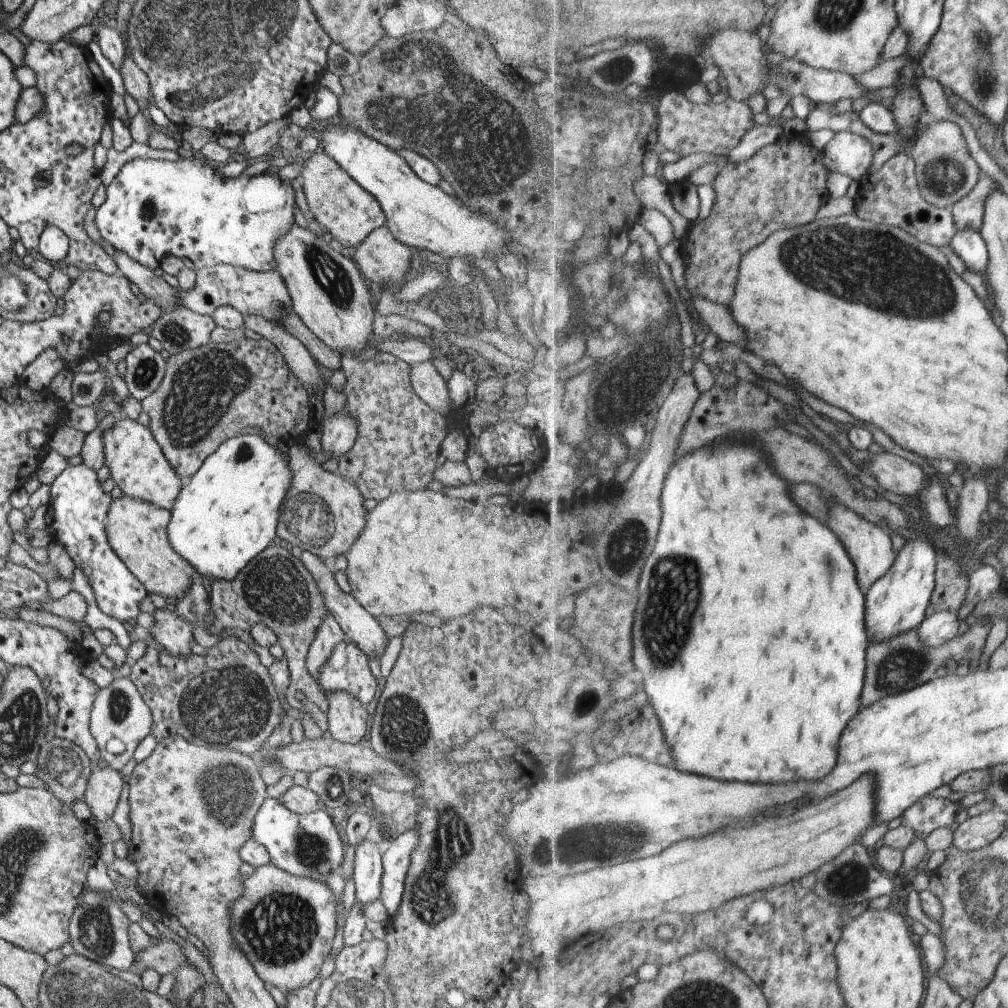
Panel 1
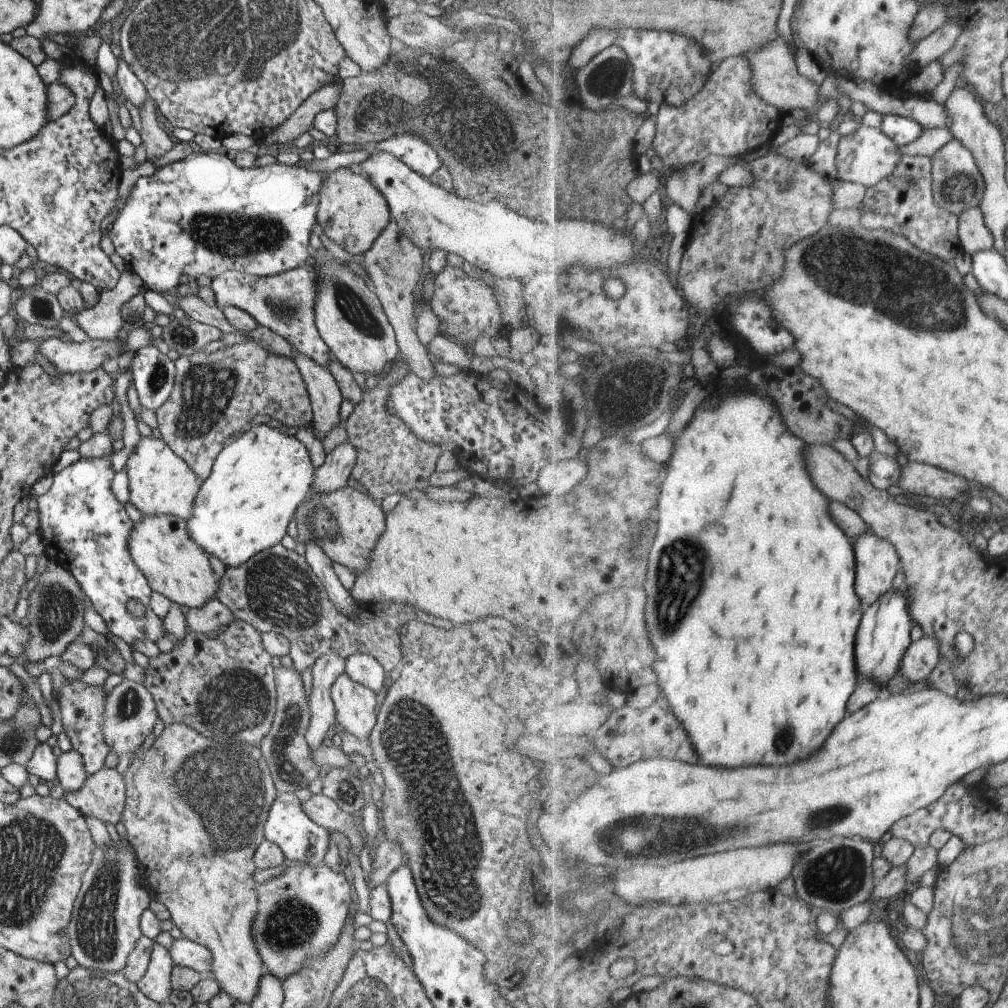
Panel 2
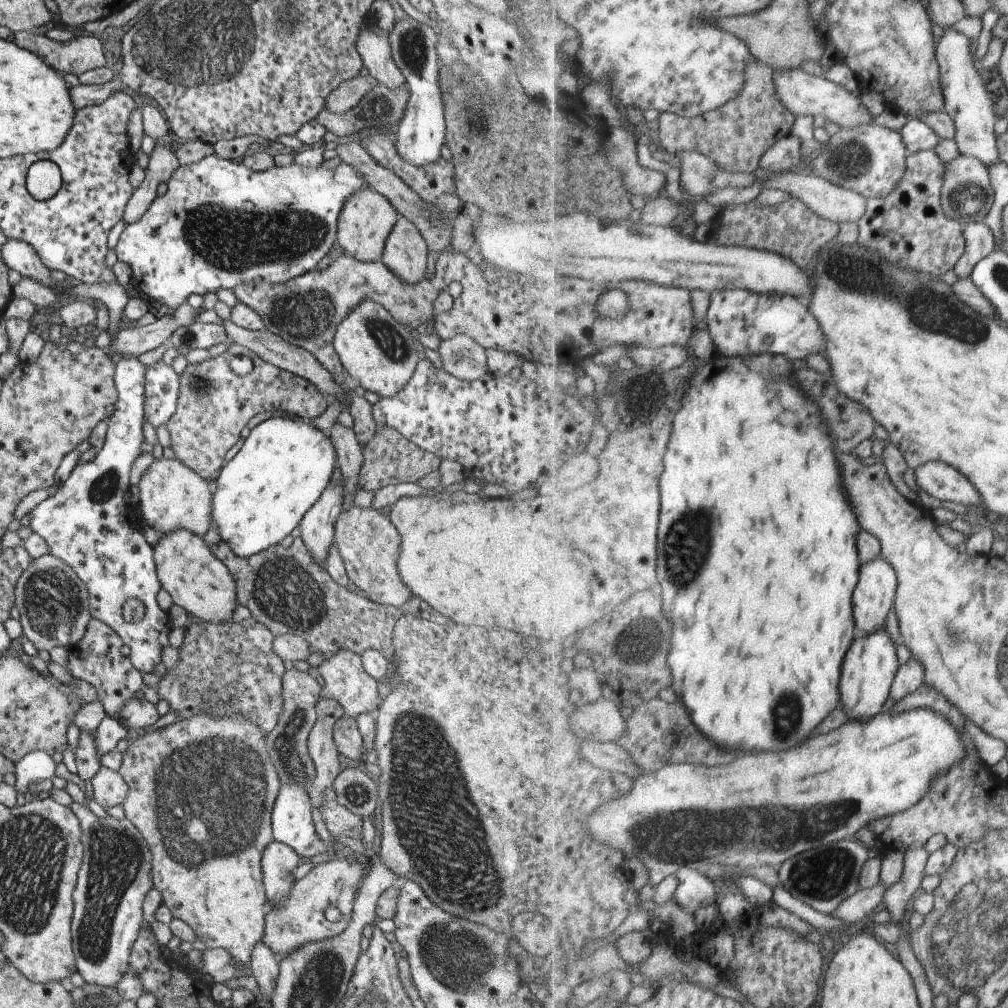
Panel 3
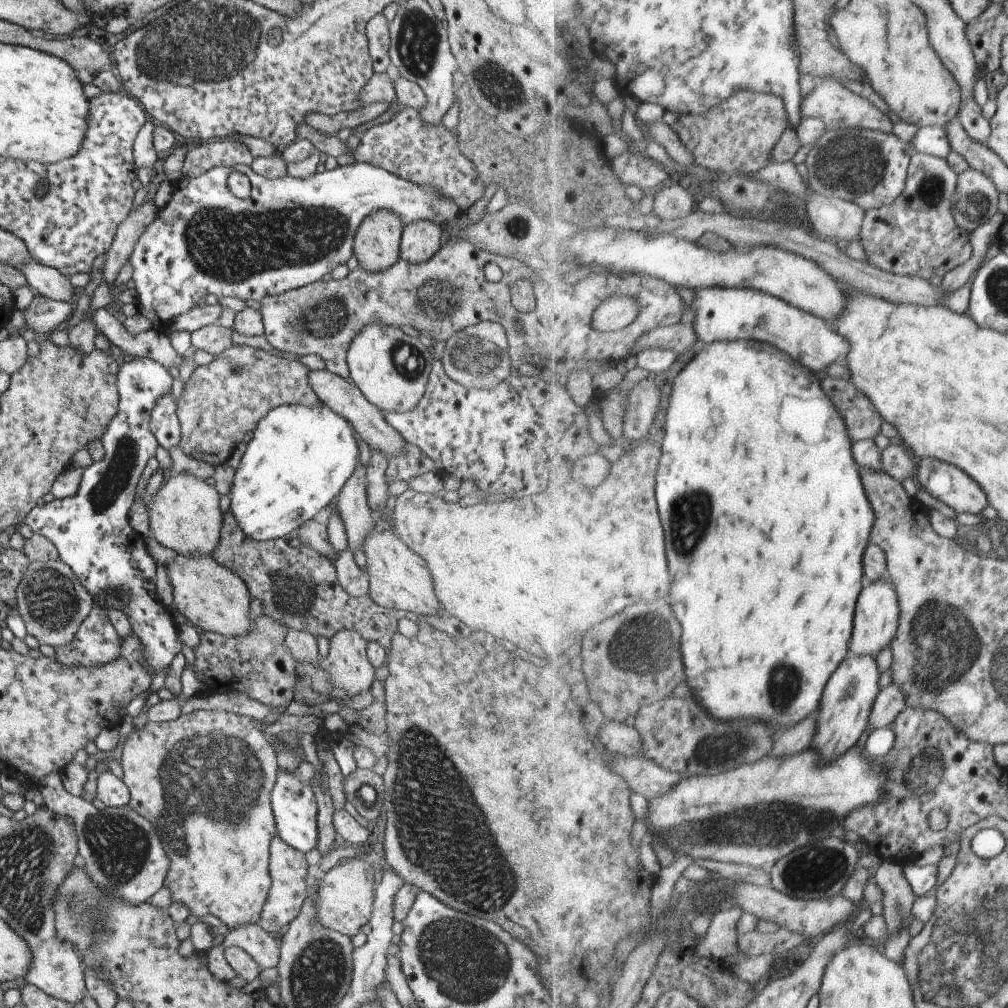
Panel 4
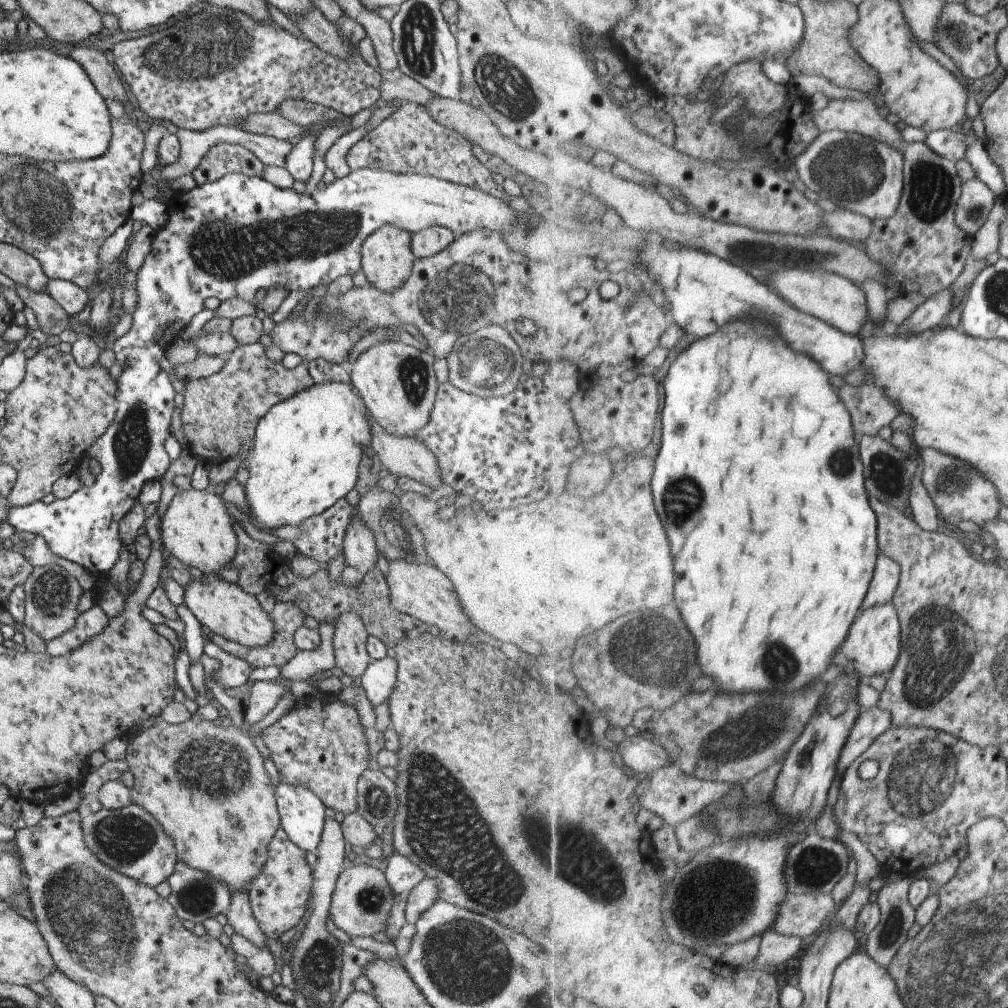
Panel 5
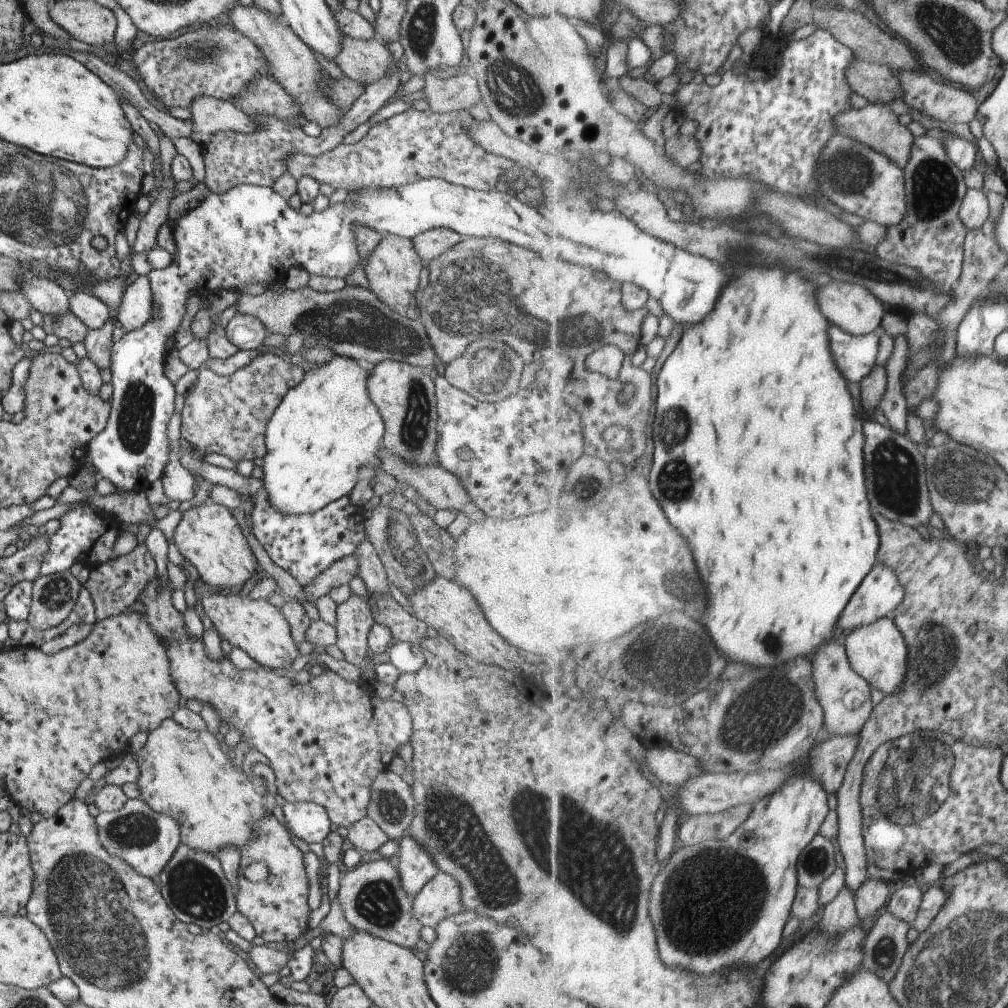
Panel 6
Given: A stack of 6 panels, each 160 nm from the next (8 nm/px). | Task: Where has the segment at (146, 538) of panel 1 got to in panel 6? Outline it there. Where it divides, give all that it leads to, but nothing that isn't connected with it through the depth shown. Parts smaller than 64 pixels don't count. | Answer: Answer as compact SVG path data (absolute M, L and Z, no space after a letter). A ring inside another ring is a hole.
M236 591L222 596L214 593L200 596L203 614L211 622L220 640L226 640L231 647L237 647L251 660L261 664L265 669L283 668L290 671L291 662L300 657L297 645L289 634L289 625L279 609L265 600L251 600L248 596L240 596Z

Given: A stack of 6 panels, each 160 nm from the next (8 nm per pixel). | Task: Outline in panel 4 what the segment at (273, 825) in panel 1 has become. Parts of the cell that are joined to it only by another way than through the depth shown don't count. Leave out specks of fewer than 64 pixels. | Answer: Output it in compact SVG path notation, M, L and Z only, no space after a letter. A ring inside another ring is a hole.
M278 768L273 788L270 790L270 807L276 834L285 844L303 854L316 848L316 800L307 782L301 782L293 773Z

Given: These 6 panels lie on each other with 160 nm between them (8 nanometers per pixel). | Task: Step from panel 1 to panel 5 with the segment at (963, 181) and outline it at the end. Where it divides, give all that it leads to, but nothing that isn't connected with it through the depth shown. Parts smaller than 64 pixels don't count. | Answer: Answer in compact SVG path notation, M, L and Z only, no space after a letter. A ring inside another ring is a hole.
M977 178L967 181L956 210L957 224L970 235L976 235L993 210L996 198L996 194L983 181Z

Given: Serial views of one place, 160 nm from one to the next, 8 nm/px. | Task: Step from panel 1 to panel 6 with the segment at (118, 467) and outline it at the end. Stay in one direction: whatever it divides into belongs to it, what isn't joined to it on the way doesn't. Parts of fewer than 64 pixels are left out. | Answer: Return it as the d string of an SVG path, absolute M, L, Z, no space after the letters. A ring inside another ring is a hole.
M209 499L181 514L181 520L173 530L172 541L177 552L209 587L240 590L251 578L251 572L255 572L255 568L260 569L233 514L225 506Z

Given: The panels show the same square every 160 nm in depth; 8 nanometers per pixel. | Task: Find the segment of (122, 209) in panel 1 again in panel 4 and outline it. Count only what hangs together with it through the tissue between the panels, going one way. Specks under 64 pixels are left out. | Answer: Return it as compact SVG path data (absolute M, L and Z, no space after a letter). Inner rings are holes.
M354 163L349 165L341 165L337 168L334 168L330 171L324 171L321 172L321 174L314 173L307 178L293 178L291 176L285 175L284 177L277 177L273 179L269 179L267 177L262 177L261 175L258 175L257 173L254 173L251 170L250 165L237 165L233 168L231 167L225 167L225 166L217 166L217 167L211 167L207 172L204 172L201 174L201 176L193 177L188 179L187 177L183 177L182 180L179 182L176 182L173 185L171 198L170 200L160 209L158 209L158 213L156 214L156 217L153 219L153 222L151 224L148 224L145 227L145 230L141 233L141 236L137 239L137 242L134 244L133 250L130 252L128 262L130 264L130 267L132 268L132 275L131 279L133 280L133 288L135 288L135 296L136 301L134 303L134 306L136 307L137 313L139 313L143 318L146 318L150 324L151 328L153 329L153 332L161 333L163 335L167 335L170 337L169 334L165 334L167 328L169 328L170 322L174 319L174 317L179 316L181 313L187 312L188 310L191 310L201 298L208 299L212 301L213 299L218 298L225 298L225 296L235 296L235 298L239 298L239 300L246 301L246 300L257 300L260 301L262 298L269 298L273 295L280 295L284 292L287 292L288 290L295 290L299 287L304 287L305 285L313 284L314 282L317 282L321 280L321 276L325 276L325 274L329 274L333 268L337 268L339 264L345 264L347 262L347 259L352 254L352 244L354 239L354 234L356 233L356 230L358 229L358 226L361 224L361 221L371 213L374 213L375 211L380 210L386 210L389 212L392 212L394 215L397 215L400 218L400 221L402 222L403 226L408 225L410 222L413 221L431 221L435 224L438 224L439 226L443 226L446 223L449 223L450 221L455 221L457 218L459 218L462 213L458 209L458 206L454 203L453 199L446 199L445 197L442 197L433 187L422 187L421 185L410 183L410 180L402 179L400 176L394 175L393 173L387 172L386 170L383 170L382 168L370 165L369 163ZM233 171L240 171L241 173L245 174L250 182L250 195L248 198L245 199L238 199L235 197L228 189L227 184L225 183L225 180L227 180L227 176L229 176L229 173Z

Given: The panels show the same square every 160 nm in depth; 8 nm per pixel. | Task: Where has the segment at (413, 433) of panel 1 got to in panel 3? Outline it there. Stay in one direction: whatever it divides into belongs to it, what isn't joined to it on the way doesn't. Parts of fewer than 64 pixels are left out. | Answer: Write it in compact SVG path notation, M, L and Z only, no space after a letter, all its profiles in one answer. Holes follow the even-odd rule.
M381 426L374 428L373 438L361 444L361 468L357 472L357 484L363 490L374 492L379 488L400 483L415 483L429 472L438 471L440 459L408 442L393 428Z

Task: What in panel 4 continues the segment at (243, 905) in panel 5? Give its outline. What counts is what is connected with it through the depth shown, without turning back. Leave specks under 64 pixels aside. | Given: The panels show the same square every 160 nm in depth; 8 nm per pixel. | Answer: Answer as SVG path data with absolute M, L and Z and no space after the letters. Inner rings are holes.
M247 923L229 929L221 944L226 947L240 947L260 969L276 966L279 956L277 942L258 923Z

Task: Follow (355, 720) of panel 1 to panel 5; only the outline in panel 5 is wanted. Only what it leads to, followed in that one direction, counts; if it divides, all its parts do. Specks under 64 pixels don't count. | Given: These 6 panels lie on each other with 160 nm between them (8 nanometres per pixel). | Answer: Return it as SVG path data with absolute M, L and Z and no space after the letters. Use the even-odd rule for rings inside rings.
M346 610L334 620L332 647L335 664L352 680L360 677L371 658L366 651L368 632L359 615Z

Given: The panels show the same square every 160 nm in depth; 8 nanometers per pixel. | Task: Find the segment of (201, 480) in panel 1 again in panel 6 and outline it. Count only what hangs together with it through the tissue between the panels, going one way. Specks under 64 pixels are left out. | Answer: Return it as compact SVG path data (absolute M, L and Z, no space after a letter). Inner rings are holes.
M334 355L321 366L313 366L311 370L306 368L301 383L289 389L273 410L271 418L264 424L265 455L261 458L261 486L265 492L265 502L269 502L269 506L273 506L277 514L313 514L341 496L348 496L358 481L359 467L376 458L382 443L383 420L365 392L367 376L369 372L357 366L352 359Z

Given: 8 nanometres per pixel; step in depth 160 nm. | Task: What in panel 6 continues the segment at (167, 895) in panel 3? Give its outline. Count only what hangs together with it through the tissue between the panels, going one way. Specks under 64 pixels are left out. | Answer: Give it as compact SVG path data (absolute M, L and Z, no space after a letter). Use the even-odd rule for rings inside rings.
M170 718L150 731L145 744L133 754L139 770L135 782L139 788L138 798L157 814L165 814L175 820L180 832L180 844L193 850L201 850L213 858L217 858L217 852L221 852L221 848L235 848L240 851L241 846L253 840L255 824L269 815L263 805L264 792L259 783L241 772L237 753L234 754L236 760L230 760L230 756L225 756L226 753L226 748L219 745L207 730L189 731Z

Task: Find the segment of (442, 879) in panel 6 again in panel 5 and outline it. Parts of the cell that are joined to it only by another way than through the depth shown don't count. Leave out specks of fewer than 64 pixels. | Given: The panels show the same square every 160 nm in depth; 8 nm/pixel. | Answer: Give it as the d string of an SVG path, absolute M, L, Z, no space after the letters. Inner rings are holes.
M425 877L420 880L406 895L404 906L404 919L409 924L414 922L425 912L438 898L438 884L435 879Z

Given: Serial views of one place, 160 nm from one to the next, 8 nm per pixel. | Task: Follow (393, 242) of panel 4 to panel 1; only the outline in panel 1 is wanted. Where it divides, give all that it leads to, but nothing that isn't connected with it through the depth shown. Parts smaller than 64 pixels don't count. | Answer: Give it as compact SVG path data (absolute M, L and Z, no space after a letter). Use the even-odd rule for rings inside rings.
M315 153L303 162L300 171L301 190L309 208L309 216L335 239L344 252L361 243L369 232L385 223L385 216L371 194L368 194L353 178L350 178L325 153Z

